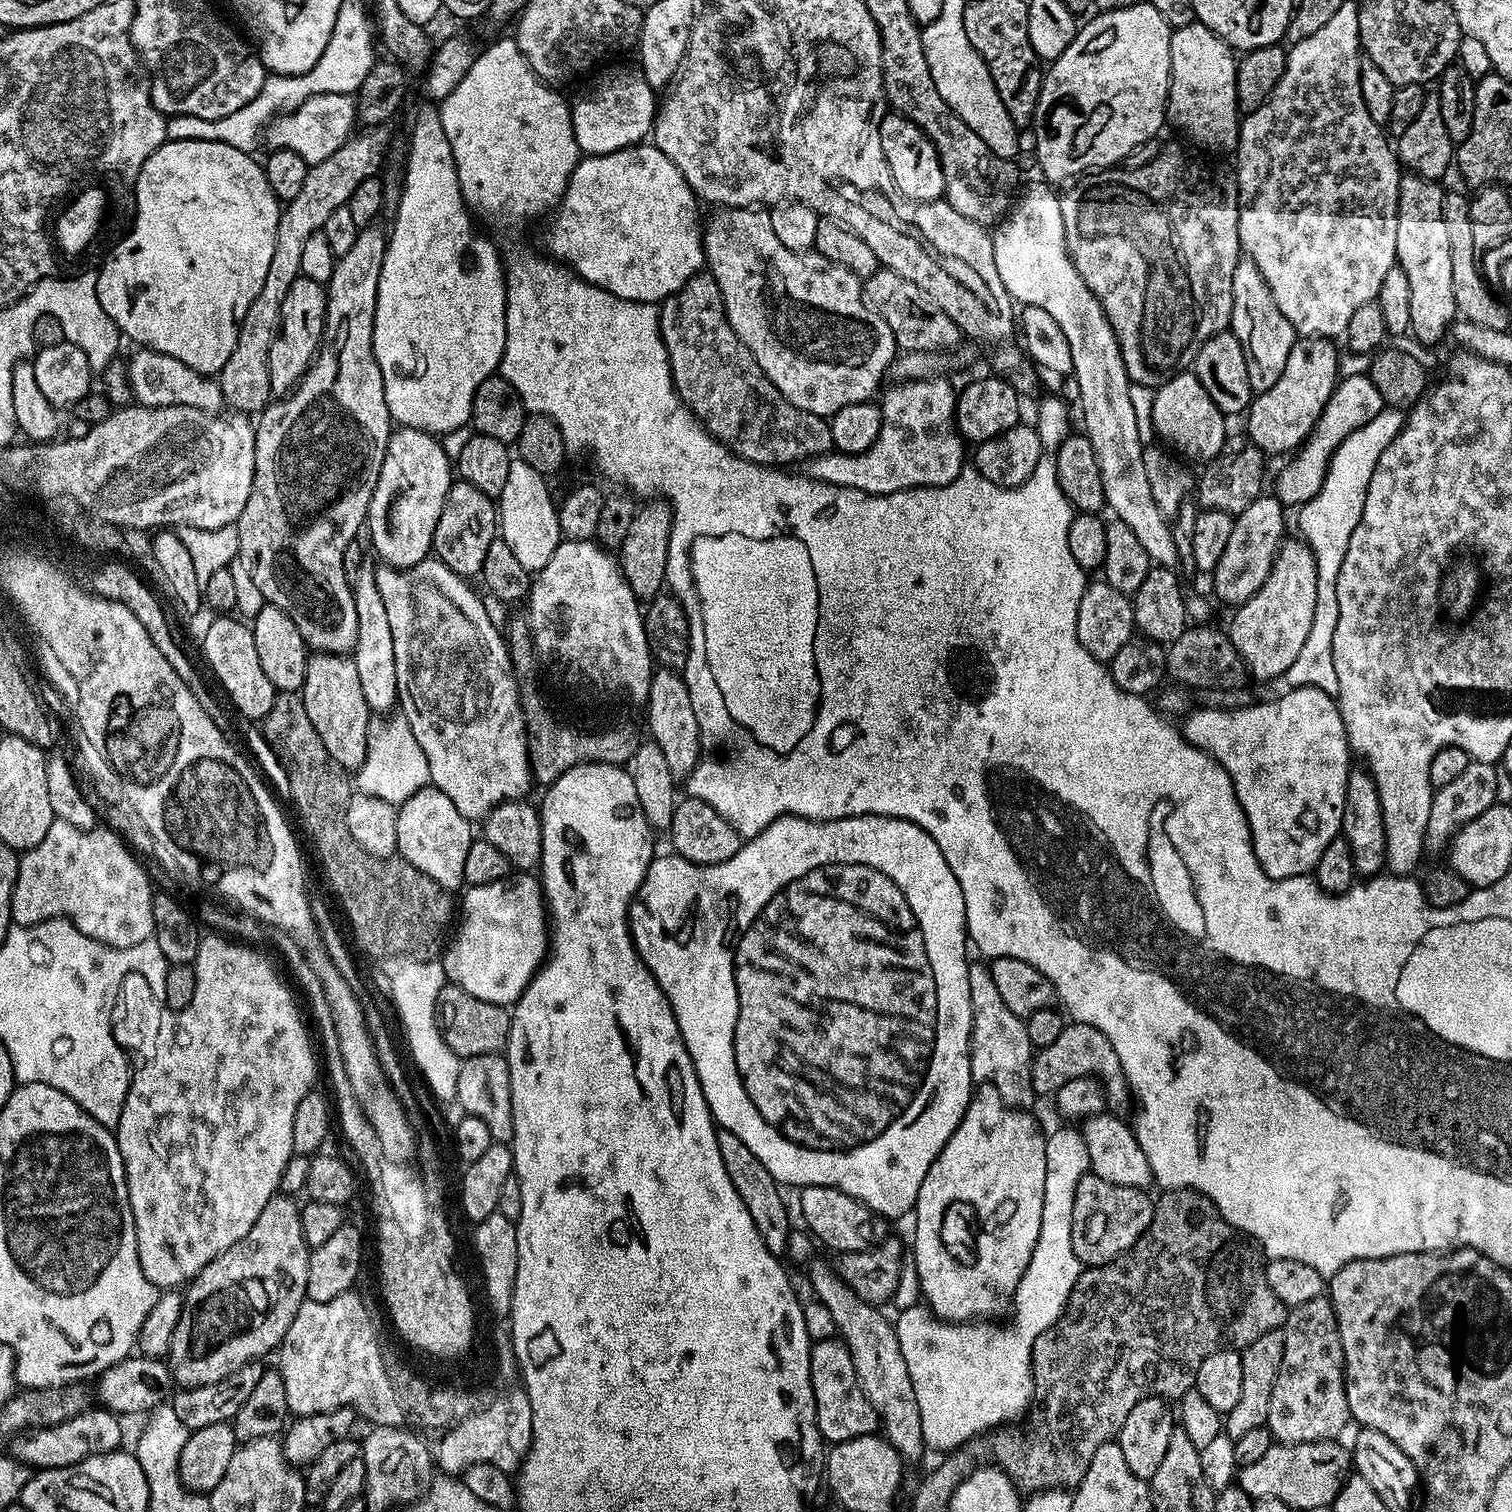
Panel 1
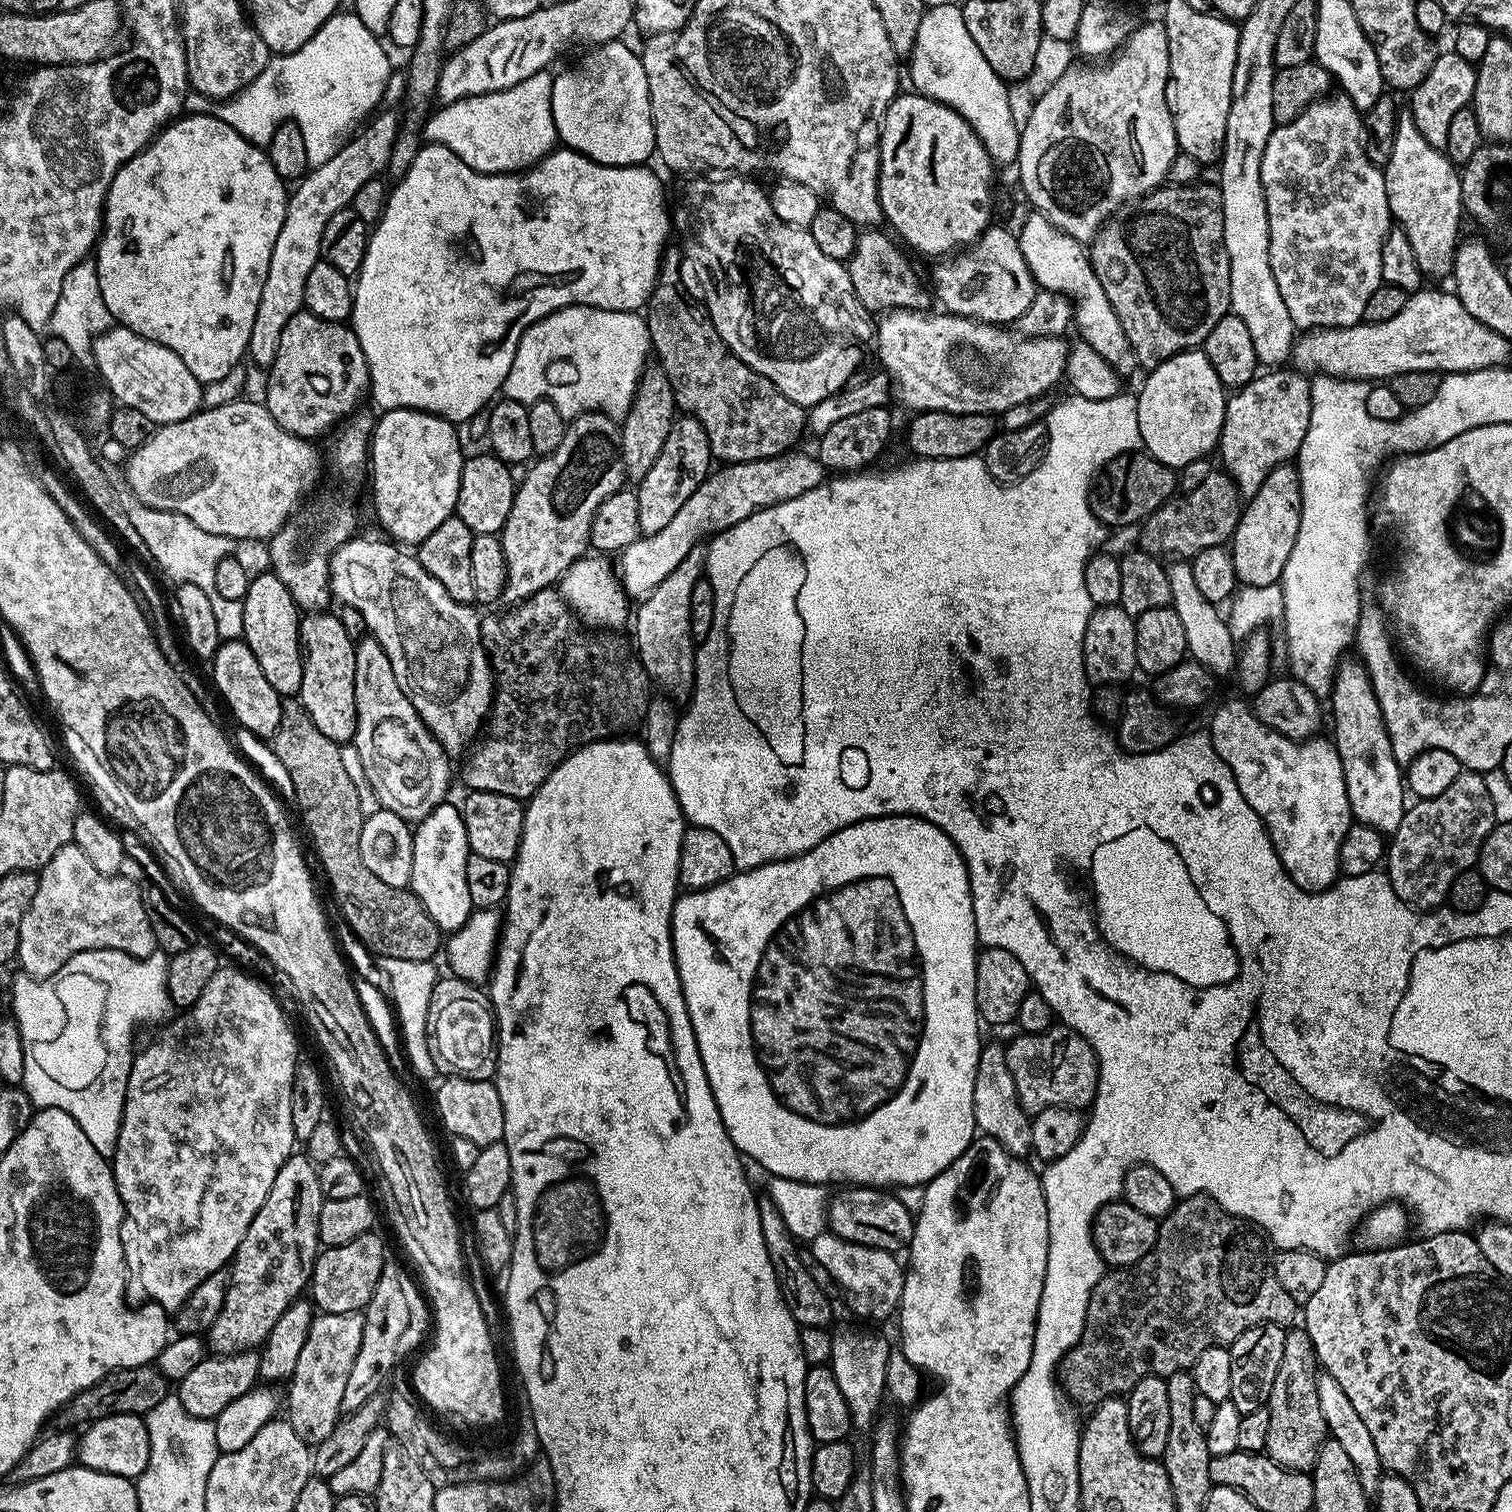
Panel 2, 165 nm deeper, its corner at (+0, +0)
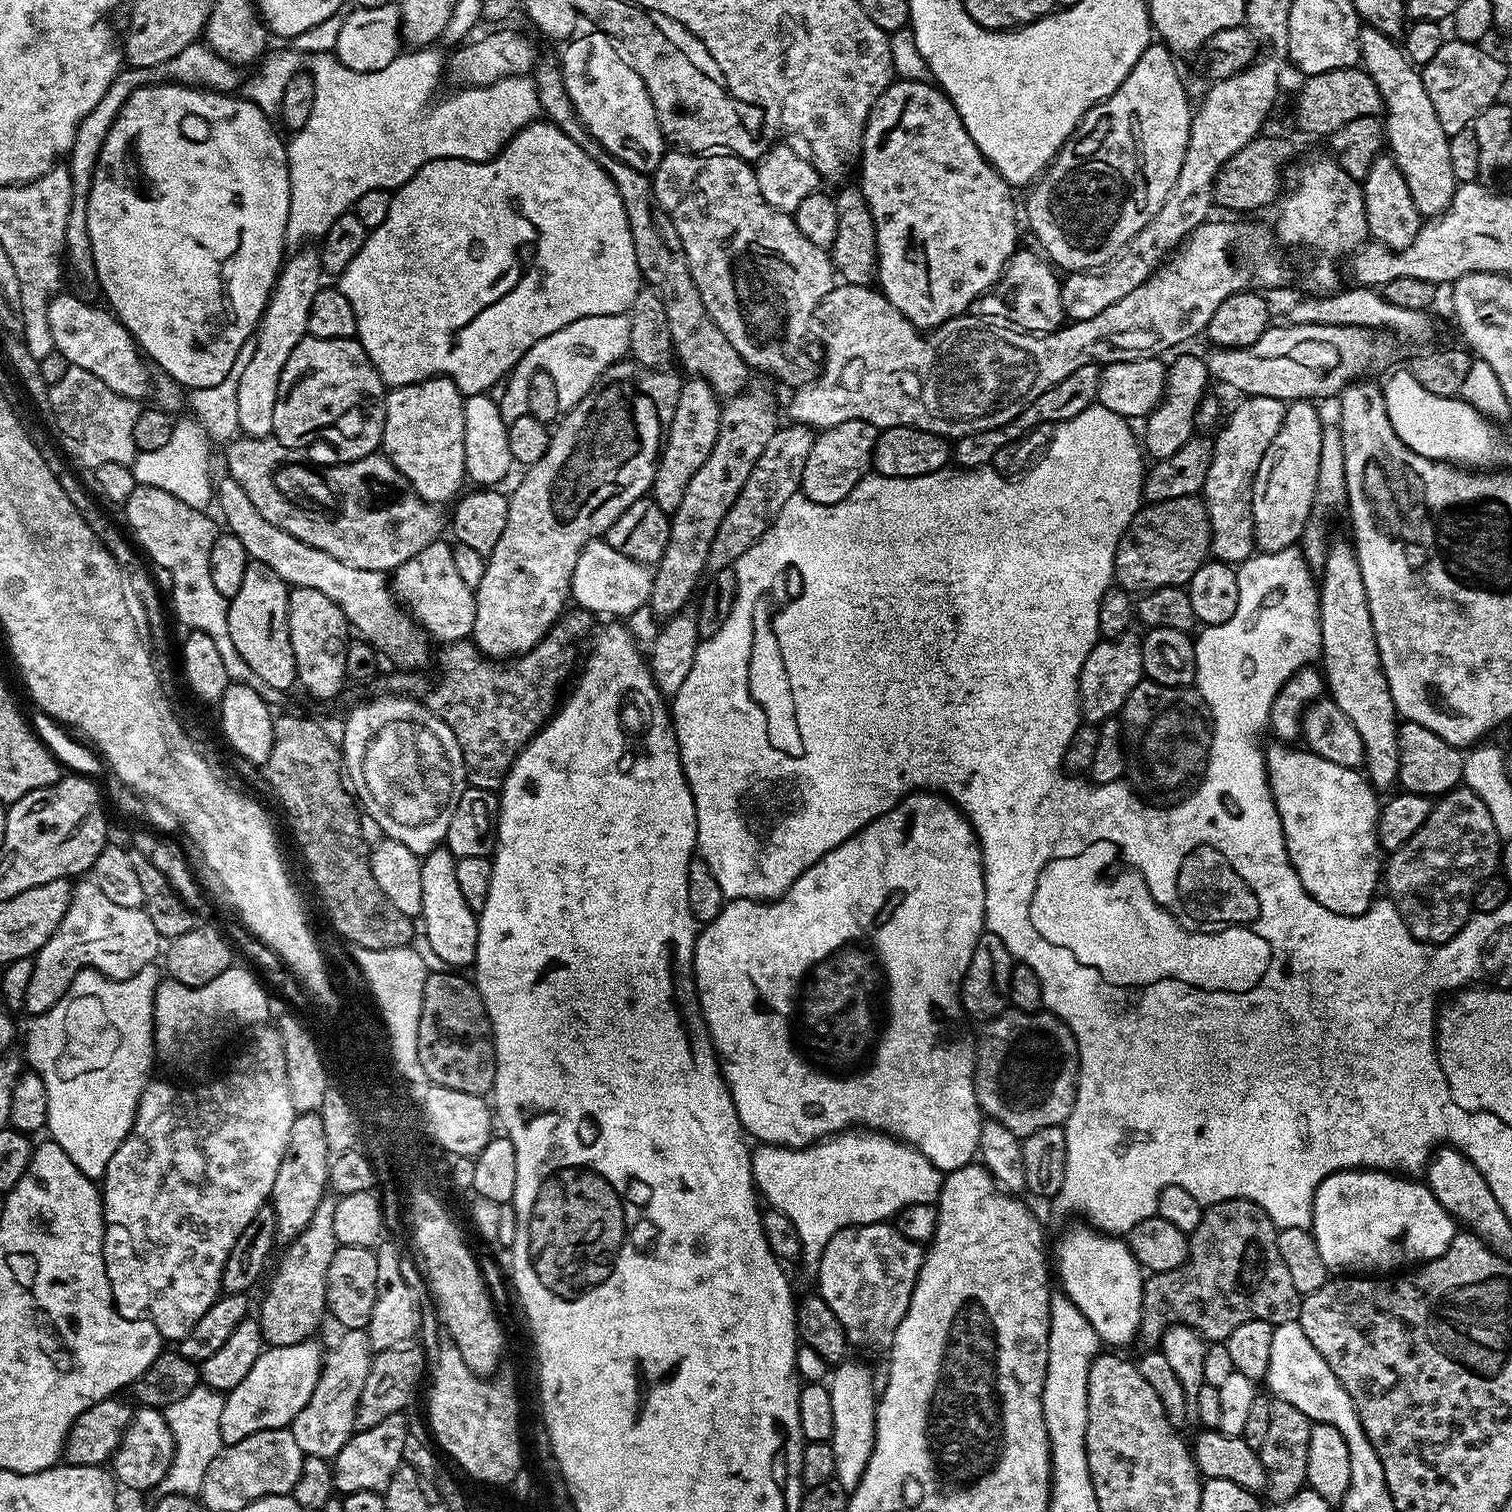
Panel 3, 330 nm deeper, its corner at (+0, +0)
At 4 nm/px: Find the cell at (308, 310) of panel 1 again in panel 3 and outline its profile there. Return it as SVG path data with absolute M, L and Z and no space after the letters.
M306 335L298 346L290 350L286 366L278 382L278 398L274 402L272 436L282 446L297 450L307 449L307 444L321 440L337 452L341 461L347 462L373 455L384 442L384 398L386 385L370 362L366 350L356 338L318 338Z

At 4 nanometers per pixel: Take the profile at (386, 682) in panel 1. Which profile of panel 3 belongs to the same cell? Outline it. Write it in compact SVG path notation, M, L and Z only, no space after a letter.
M408 694L383 695L376 696L373 700L366 701L365 704L358 705L349 714L348 721L344 724L344 741L341 739L338 744L342 753L342 768L346 773L347 783L354 793L363 815L367 819L369 816L384 831L381 833L387 839L402 842L402 846L410 846L410 850L414 850L417 856L423 858L435 848L441 847L442 841L448 835L450 818L454 818L454 809L458 806L458 798L462 798L462 794L464 793L466 787L466 769L464 767L464 759L462 758L462 750L458 746L458 738L454 738L454 730L450 730L450 726L446 726L446 722L442 722L429 708L425 708L419 699L411 700L413 697Z

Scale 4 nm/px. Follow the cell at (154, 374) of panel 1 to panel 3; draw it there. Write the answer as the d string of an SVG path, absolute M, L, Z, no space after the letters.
M57 294L50 302L50 334L54 334L54 349L68 359L73 368L90 370L90 374L102 378L110 390L126 398L140 402L152 384L148 373L150 364L142 355L131 334L107 307L95 308L76 296Z

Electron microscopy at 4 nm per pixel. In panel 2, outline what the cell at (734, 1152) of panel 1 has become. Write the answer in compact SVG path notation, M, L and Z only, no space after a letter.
M767 1198L757 1199L762 1222L762 1242L766 1242L766 1254L770 1254L770 1262L774 1266L774 1274L778 1278L778 1286L790 1314L801 1328L828 1328L832 1320L832 1296L813 1281L800 1261L801 1245L795 1236L786 1230L786 1222L782 1222L782 1214L778 1214L778 1206Z

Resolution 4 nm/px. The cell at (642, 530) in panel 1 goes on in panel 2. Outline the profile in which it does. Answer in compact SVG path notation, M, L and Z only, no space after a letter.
M687 414L673 420L670 434L666 434L666 442L662 445L662 454L658 454L654 466L650 466L646 478L639 480L635 489L638 498L638 526L643 535L658 534L658 530L663 530L670 523L670 518L682 510L686 498L690 498L690 494L698 490L702 481L708 479L713 467L711 464L714 464L714 457L706 438L706 430L702 430L702 422Z

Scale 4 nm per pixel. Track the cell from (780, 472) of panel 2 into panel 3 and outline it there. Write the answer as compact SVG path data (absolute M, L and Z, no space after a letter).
M607 539L591 540L578 554L578 566L574 566L572 575L571 599L577 600L583 611L608 616L604 618L624 618L632 616L640 607L647 605L652 599L653 569L646 564L634 562L634 558L626 558L626 554L618 554Z

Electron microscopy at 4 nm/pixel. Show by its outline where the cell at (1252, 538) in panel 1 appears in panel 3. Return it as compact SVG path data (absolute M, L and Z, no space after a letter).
M1293 400L1285 407L1282 430L1274 434L1274 442L1266 454L1262 454L1262 463L1252 487L1252 517L1254 518L1254 538L1260 552L1277 552L1301 543L1305 528L1313 519L1312 508L1317 507L1316 487L1318 486L1318 462L1322 462L1322 434L1325 421L1320 421L1320 412L1311 400Z

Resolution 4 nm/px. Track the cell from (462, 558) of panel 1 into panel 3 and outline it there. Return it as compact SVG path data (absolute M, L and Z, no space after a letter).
M441 538L430 542L418 550L414 558L406 558L406 562L391 573L390 587L396 599L433 641L467 640L474 630L476 593L462 582L458 569L454 567L452 544L446 540Z

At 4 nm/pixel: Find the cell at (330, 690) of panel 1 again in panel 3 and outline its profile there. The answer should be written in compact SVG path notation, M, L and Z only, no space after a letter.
M292 588L288 593L288 629L290 646L294 646L296 679L316 700L332 700L348 680L346 652L350 641L350 625L342 610L322 590Z

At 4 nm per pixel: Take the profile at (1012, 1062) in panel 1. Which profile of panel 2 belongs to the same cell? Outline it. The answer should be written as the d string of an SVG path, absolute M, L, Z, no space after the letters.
M985 1043L980 1049L974 1078L974 1118L983 1135L997 1140L1011 1156L1024 1158L1032 1152L1032 1121L1016 1096L1014 1078L1010 1074L1010 1066L1006 1066L1004 1050L1003 1043Z

